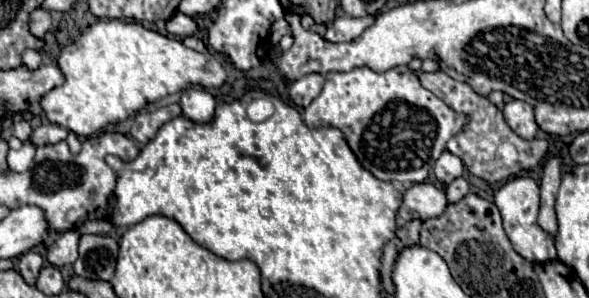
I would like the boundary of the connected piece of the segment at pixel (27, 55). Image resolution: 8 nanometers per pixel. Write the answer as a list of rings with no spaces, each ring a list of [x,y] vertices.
[[[24,51],[24,55],[22,55],[22,61],[24,61],[24,65],[30,69],[30,71],[34,71],[34,69],[38,69],[40,65],[42,65],[42,61],[40,61],[40,53],[38,51]]]

